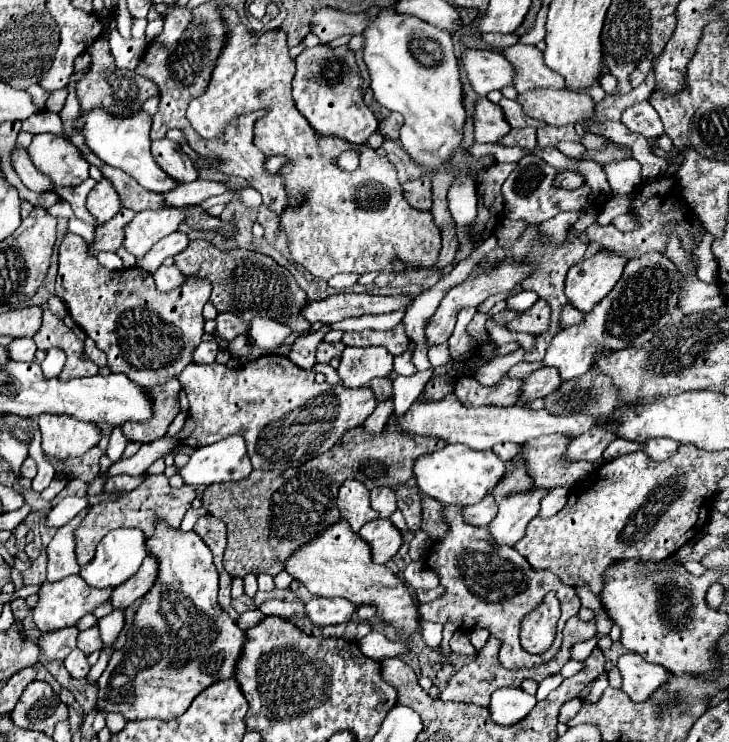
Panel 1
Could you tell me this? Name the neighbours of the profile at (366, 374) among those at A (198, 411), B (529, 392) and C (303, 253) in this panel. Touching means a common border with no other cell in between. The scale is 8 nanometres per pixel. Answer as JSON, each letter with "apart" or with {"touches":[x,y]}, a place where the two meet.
{"A":{"touches":[352,387]},"B":"apart","C":"apart"}

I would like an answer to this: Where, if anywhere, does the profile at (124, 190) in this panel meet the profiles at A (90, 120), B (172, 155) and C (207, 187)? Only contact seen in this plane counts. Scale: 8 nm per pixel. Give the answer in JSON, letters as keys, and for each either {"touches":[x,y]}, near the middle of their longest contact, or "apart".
{"A":{"touches":[132,177]},"B":"apart","C":{"touches":[163,201]}}

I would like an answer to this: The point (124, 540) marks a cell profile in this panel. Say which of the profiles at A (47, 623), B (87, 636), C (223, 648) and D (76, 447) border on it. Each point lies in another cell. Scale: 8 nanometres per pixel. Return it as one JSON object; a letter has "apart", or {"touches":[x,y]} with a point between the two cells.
{"A":{"touches":[93,586]},"B":"apart","C":{"touches":[145,547]},"D":"apart"}

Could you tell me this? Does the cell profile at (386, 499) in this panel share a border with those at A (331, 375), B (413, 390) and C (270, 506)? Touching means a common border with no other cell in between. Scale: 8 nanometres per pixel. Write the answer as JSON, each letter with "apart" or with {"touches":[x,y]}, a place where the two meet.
{"A":"apart","B":"apart","C":{"touches":[383,486]}}

